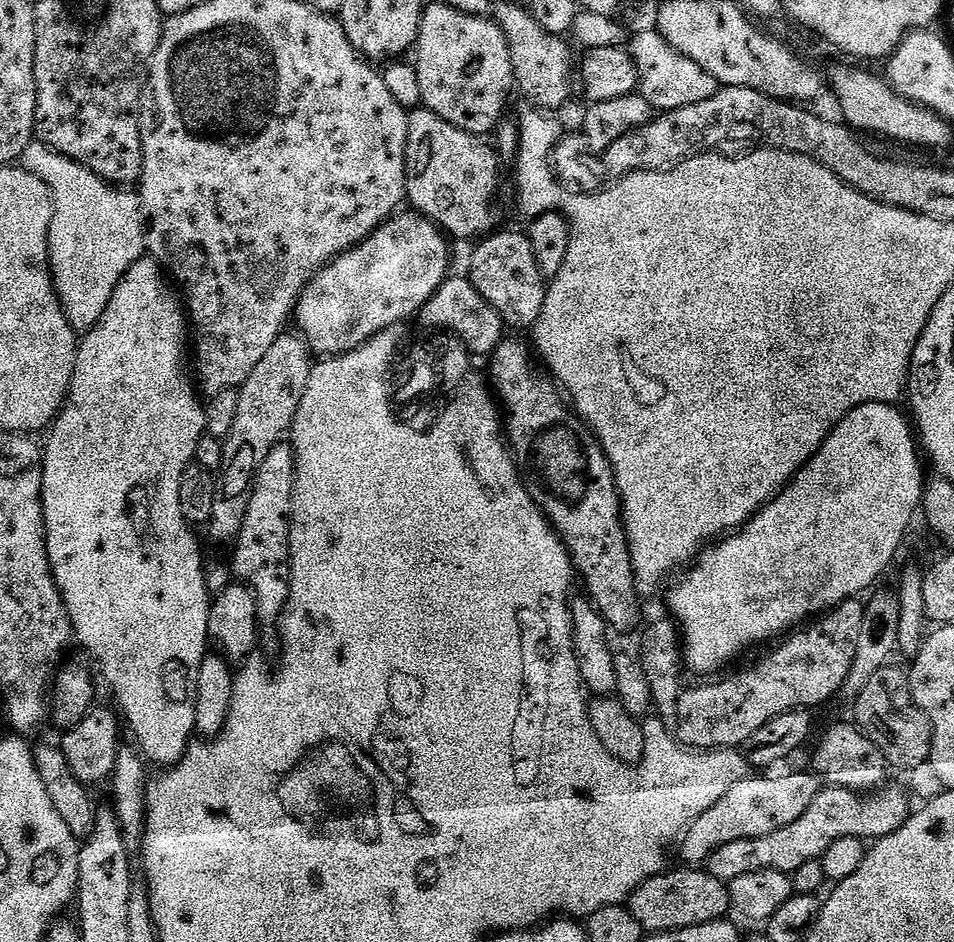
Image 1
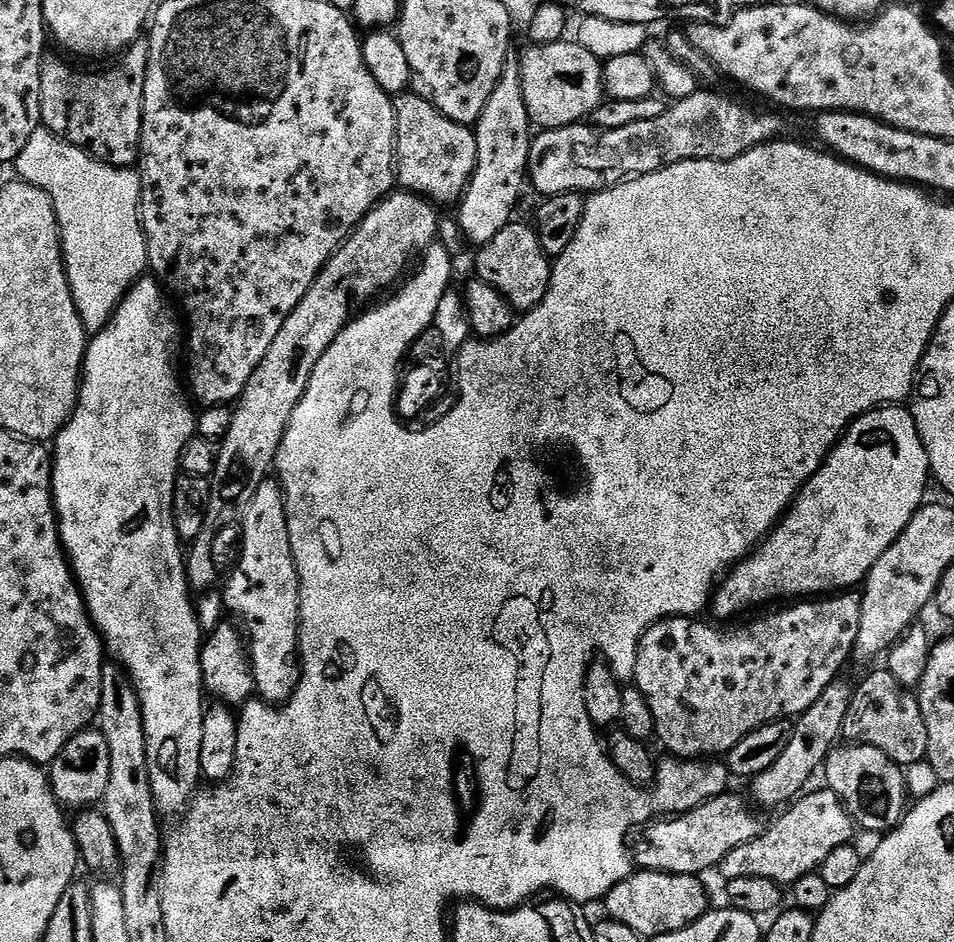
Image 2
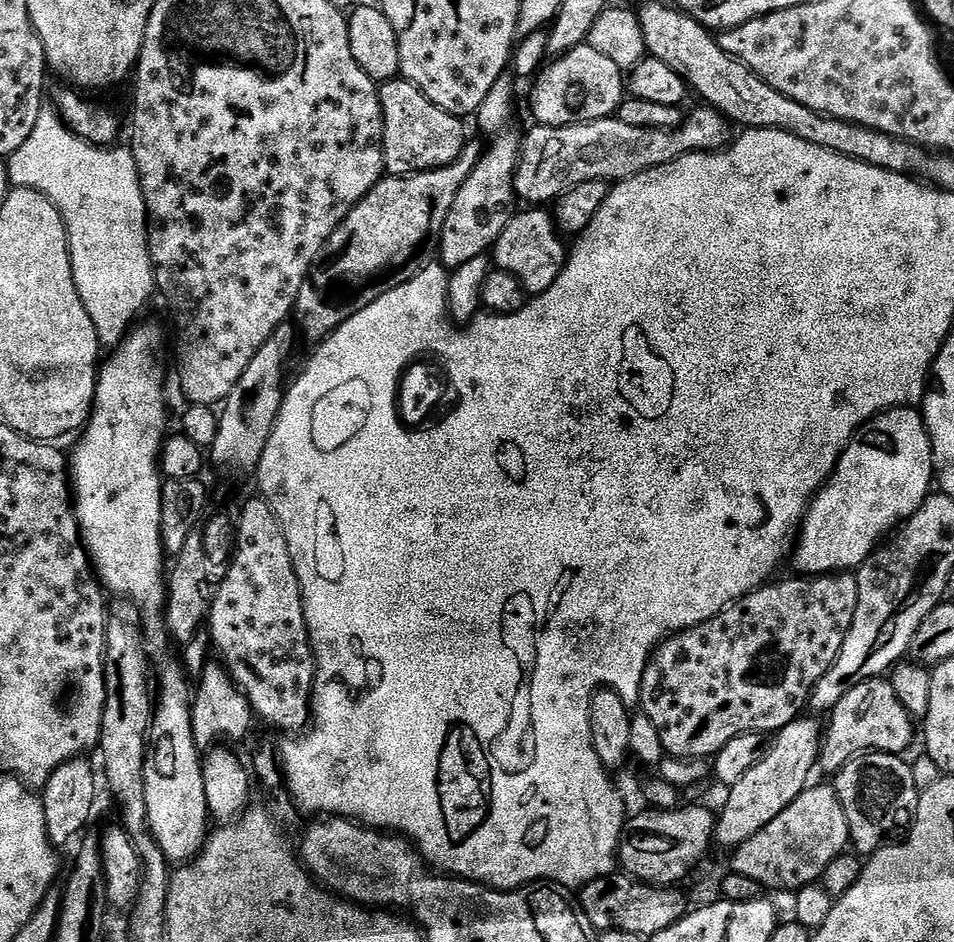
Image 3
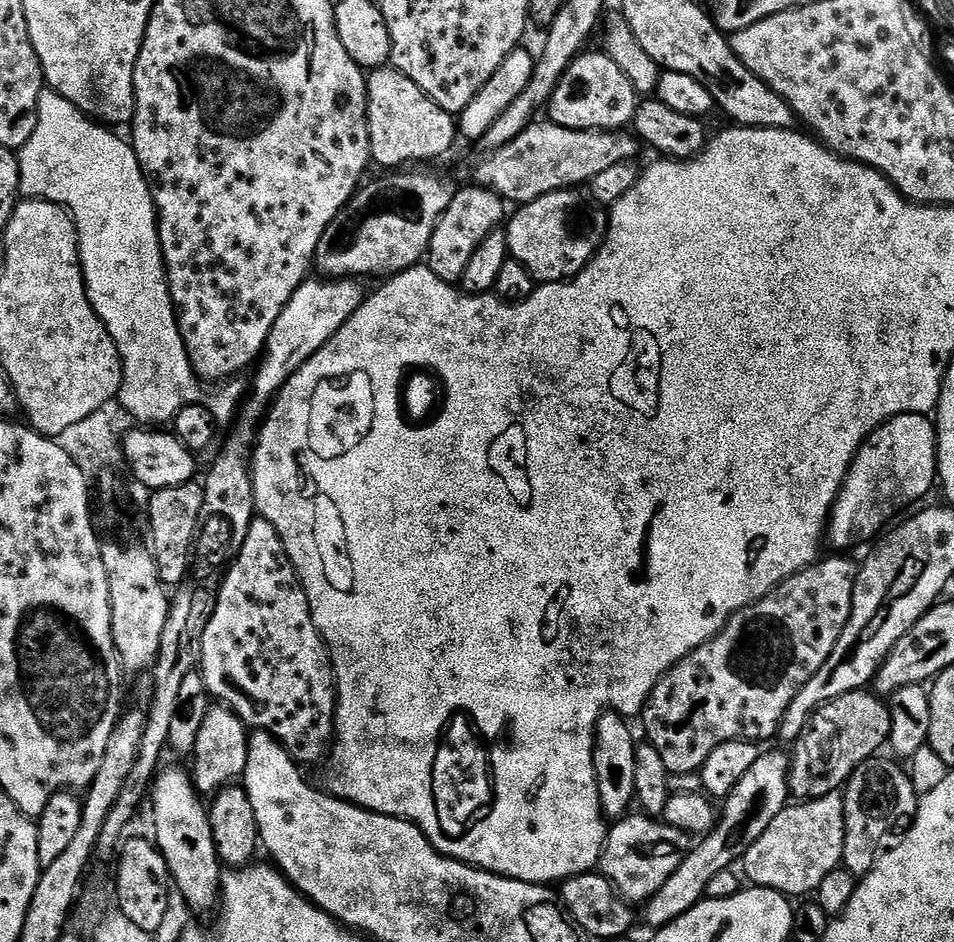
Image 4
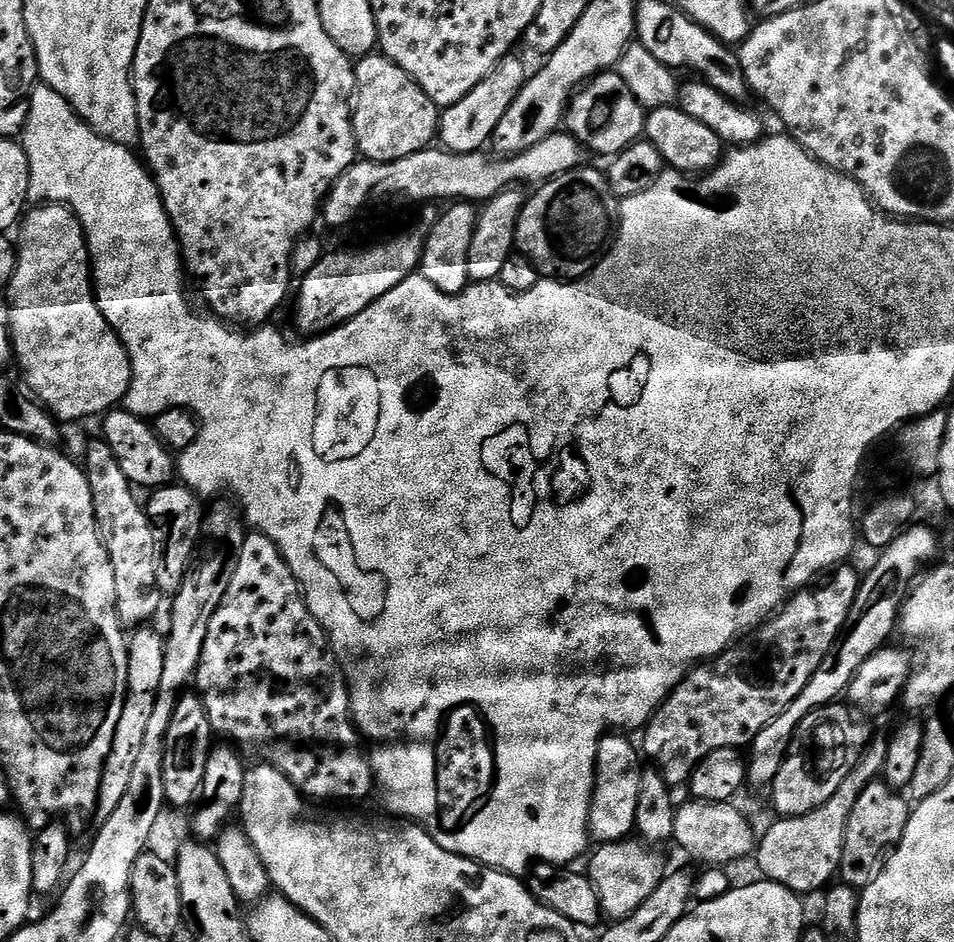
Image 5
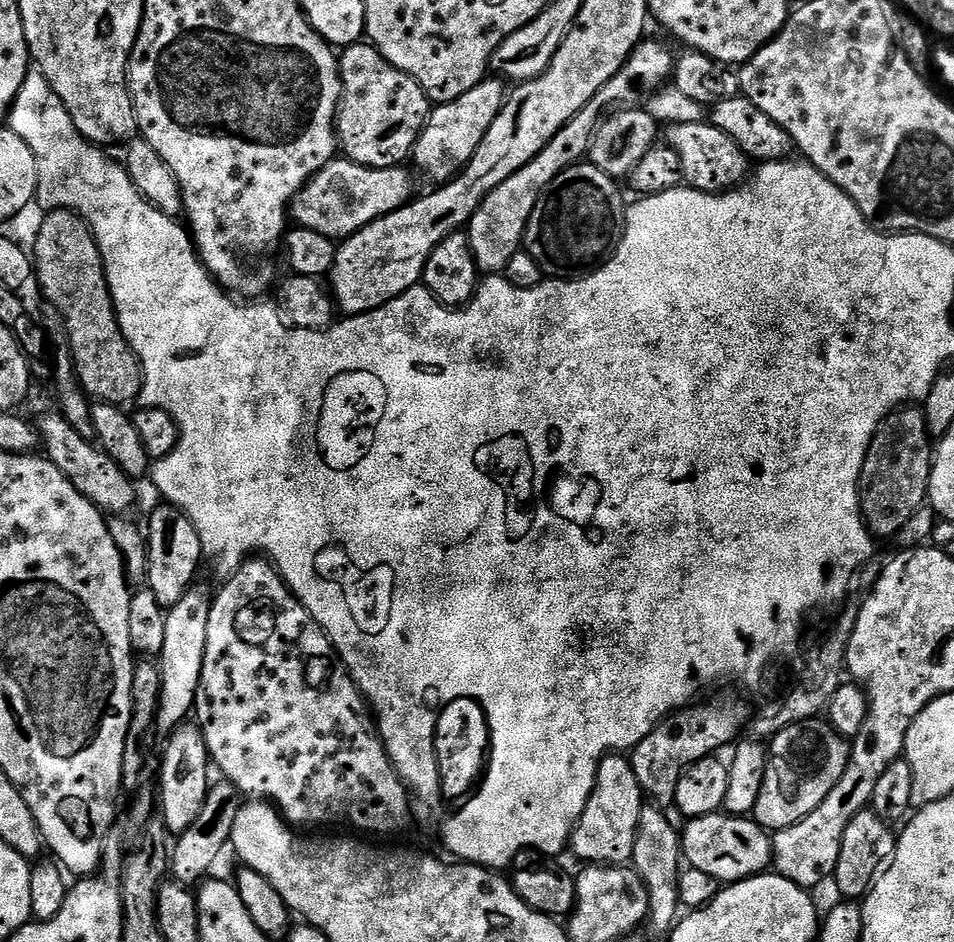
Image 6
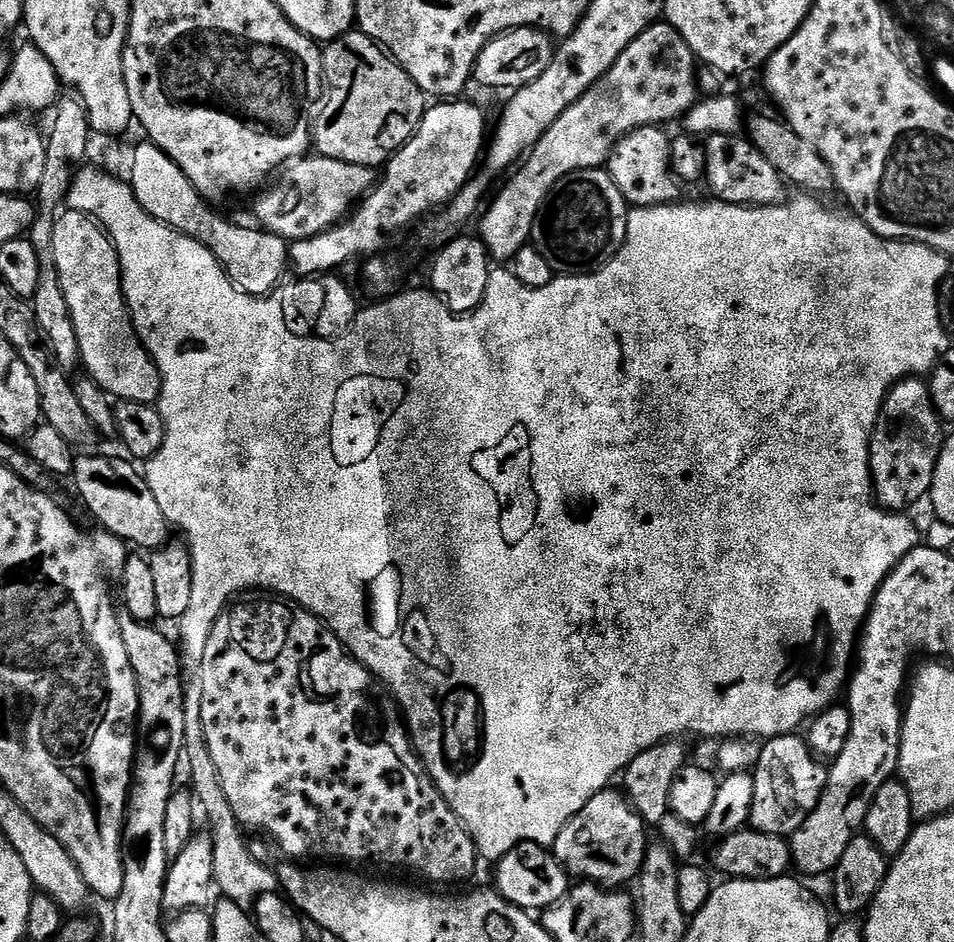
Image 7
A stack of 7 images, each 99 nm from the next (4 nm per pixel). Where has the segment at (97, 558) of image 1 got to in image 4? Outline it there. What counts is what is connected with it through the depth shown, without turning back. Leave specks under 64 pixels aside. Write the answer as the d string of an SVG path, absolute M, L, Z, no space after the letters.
M165 767L163 771L157 775L154 783L150 788L150 804L152 800L152 820L156 823L156 836L154 835L154 843L160 852L166 858L166 866L171 880L178 884L179 890L185 895L191 911L208 912L217 907L218 897L220 894L220 878L222 875L222 865L220 863L220 855L216 853L216 843L214 842L214 834L210 830L210 818L208 817L208 808L202 803L202 797L196 791L196 787L192 785L191 775L187 771L184 772L180 768Z

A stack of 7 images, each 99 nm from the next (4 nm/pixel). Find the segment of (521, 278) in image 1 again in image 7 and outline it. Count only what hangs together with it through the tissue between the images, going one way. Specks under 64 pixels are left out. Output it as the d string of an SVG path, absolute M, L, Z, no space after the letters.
M604 168L578 170L564 176L546 194L534 218L531 243L550 262L553 273L588 276L613 260L624 244L630 205Z

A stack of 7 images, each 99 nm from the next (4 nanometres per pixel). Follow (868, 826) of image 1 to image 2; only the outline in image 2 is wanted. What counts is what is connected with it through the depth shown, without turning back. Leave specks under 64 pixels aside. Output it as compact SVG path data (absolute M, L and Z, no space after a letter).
M827 790L811 792L801 795L791 806L785 807L779 813L781 816L773 824L771 821L764 833L754 838L754 842L746 842L730 850L730 854L726 854L720 863L719 875L724 875L725 881L734 878L770 878L781 886L791 886L798 882L798 878L817 871L828 855L838 850L838 846L849 843L853 839L854 821L844 809L843 802Z

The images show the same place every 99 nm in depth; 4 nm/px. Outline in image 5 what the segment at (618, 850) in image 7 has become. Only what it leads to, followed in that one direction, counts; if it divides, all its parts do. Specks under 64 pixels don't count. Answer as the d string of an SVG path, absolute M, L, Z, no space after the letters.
M605 734L598 742L596 784L592 787L592 805L588 811L588 830L593 841L615 844L633 835L638 814L638 782L642 771L642 752L624 734Z

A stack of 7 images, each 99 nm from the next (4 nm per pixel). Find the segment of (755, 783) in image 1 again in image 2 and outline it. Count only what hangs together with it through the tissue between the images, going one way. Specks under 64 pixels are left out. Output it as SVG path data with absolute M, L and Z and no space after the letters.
M732 795L716 796L697 808L691 808L689 812L671 818L656 818L643 825L630 840L633 865L645 872L687 876L700 876L711 868L712 871L719 869L730 850L746 842L754 842L754 838L761 836L766 827L766 820L755 812L757 809L747 799L744 801L742 797Z

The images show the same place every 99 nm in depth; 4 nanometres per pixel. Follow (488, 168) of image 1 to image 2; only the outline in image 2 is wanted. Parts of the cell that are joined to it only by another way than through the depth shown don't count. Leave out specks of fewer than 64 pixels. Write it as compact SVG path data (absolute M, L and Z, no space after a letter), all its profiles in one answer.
M409 90L397 97L396 105L396 179L405 192L415 192L417 196L432 201L437 206L455 205L468 189L474 166L478 162L478 142L476 133L469 125L459 124L446 118L430 102Z

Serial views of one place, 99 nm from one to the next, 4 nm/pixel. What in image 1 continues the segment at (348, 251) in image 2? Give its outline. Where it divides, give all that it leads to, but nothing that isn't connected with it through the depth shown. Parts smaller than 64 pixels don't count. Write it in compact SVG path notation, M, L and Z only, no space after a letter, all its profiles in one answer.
M281 334L266 350L262 362L254 366L254 374L246 378L246 382L238 390L238 414L234 418L234 430L230 430L228 436L223 437L224 453L222 454L222 466L216 476L216 493L214 494L214 514L206 525L208 536L216 544L224 544L235 541L242 530L242 522L246 522L246 510L250 506L252 497L252 483L256 480L258 470L262 470L262 462L266 462L266 454L274 450L276 444L285 439L286 433L291 429L294 418L298 414L298 406L302 406L302 394L306 394L306 382L310 382L310 374L314 367L314 353L309 341L303 335L288 336Z

